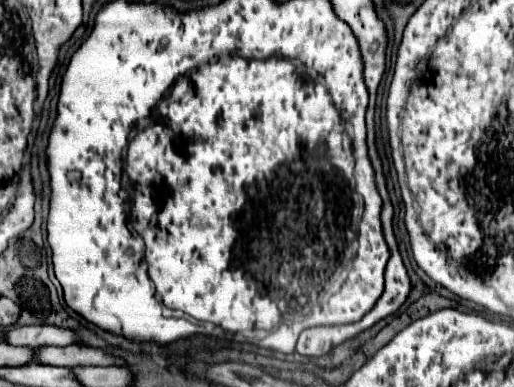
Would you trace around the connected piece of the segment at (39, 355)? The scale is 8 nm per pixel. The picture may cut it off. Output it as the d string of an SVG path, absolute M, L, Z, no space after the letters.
M68 345L68 347L38 347L36 349L36 363L44 365L60 365L60 367L74 367L74 365L118 365L118 359L106 355L104 351Z

